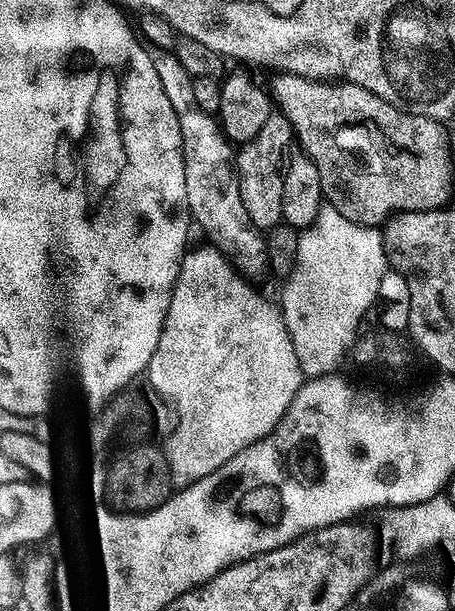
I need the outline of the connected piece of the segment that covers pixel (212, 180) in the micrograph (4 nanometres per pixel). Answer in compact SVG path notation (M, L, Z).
M146 44L148 58L152 58L152 66L164 86L164 94L168 94L168 102L172 102L172 110L176 110L180 122L180 136L182 138L182 157L184 158L184 186L190 214L195 225L198 224L211 236L213 247L223 256L229 258L239 273L246 278L255 278L268 268L267 237L253 224L245 209L241 197L241 186L235 169L235 149L231 140L222 133L221 123L213 115L198 108L193 84L195 77L190 76L188 70L181 65L180 58L174 50L161 48L155 44Z

